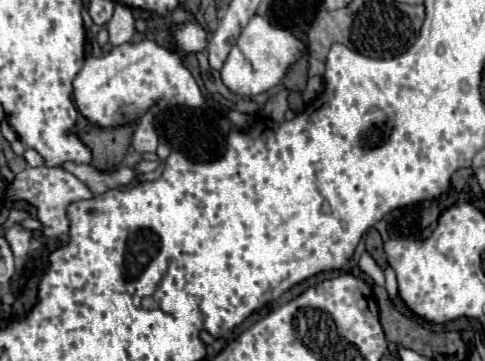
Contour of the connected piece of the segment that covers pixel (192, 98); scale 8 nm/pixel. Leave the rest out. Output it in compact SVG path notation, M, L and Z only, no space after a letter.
M186 22L174 30L176 52L158 46L152 40L142 40L138 44L126 42L112 48L102 58L86 58L84 68L74 78L74 98L82 116L100 126L120 126L138 122L132 138L132 146L138 154L156 152L158 134L154 130L152 106L184 104L184 106L204 106L206 98L194 80L194 76L182 66L182 54L200 52L206 48L206 32L198 22Z

